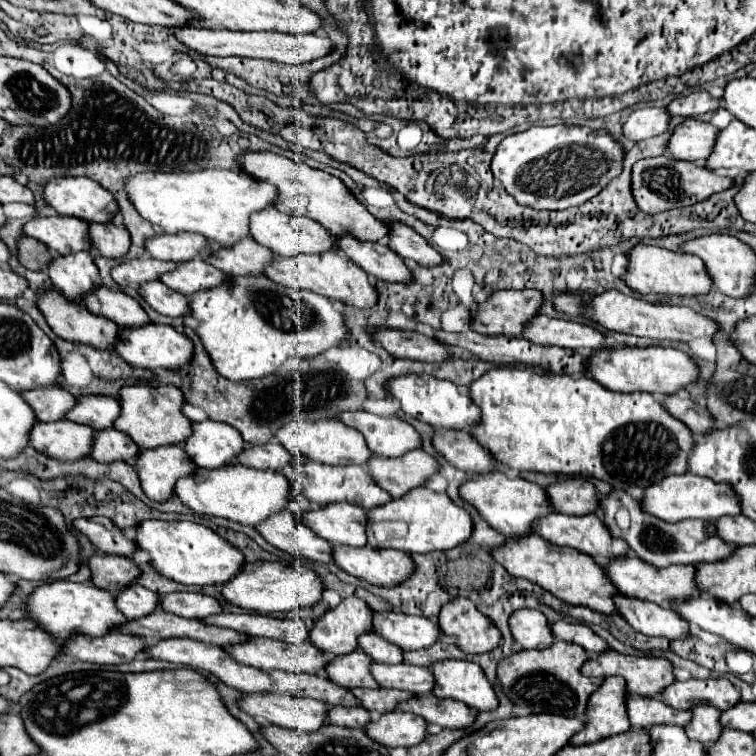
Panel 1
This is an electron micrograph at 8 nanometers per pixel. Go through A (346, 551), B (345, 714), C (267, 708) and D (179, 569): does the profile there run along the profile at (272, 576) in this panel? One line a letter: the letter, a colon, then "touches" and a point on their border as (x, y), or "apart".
A: apart
B: apart
C: apart
D: touches (234, 576)

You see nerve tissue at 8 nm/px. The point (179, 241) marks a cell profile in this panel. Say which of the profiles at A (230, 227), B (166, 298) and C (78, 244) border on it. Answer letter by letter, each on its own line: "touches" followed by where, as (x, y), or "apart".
A: touches (185, 231)
B: apart
C: apart

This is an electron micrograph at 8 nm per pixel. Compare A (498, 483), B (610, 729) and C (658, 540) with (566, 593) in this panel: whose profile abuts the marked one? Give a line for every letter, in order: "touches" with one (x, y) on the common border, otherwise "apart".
A: touches (518, 537)
B: apart
C: apart

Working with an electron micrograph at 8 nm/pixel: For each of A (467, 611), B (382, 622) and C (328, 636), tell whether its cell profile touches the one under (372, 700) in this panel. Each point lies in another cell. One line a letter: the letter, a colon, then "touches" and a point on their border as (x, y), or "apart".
A: apart
B: apart
C: apart

